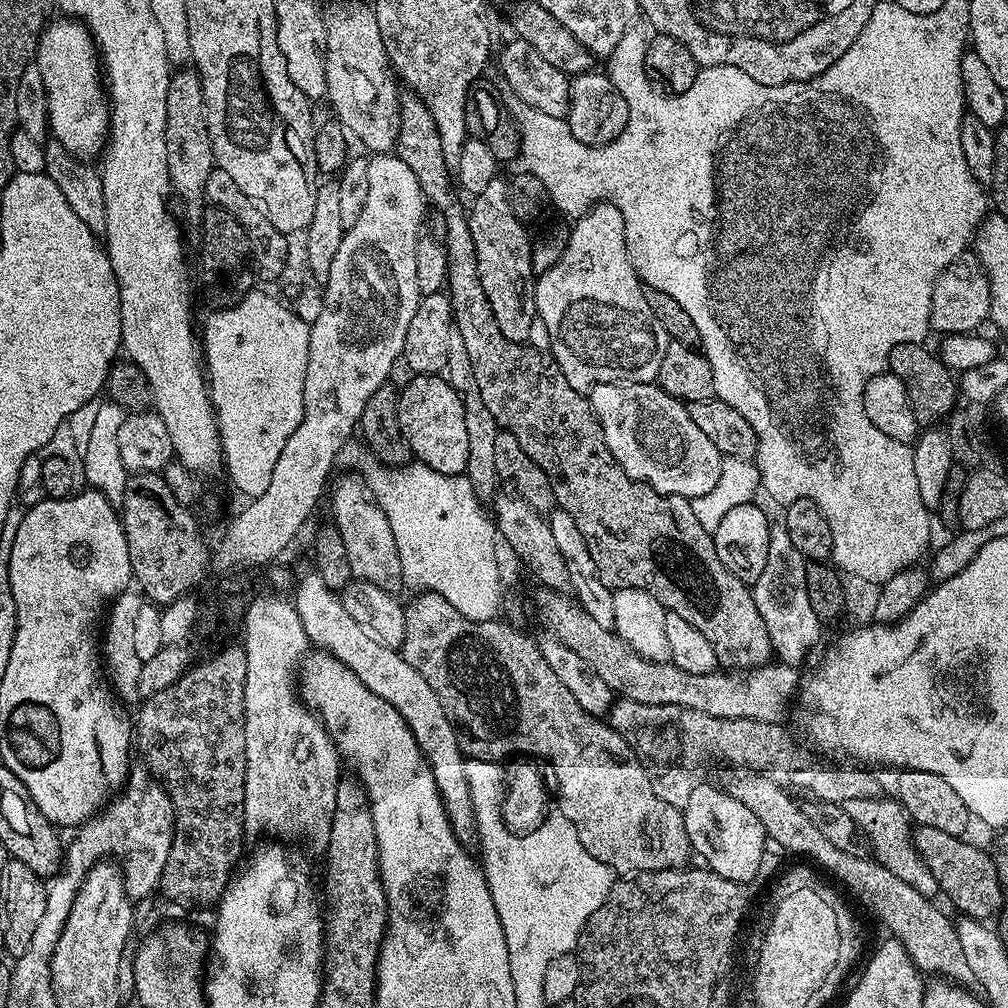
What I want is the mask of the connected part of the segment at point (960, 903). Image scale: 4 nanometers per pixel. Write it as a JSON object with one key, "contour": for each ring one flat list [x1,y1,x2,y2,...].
{"contour":[[934,826,917,827,914,839,918,854,926,862,930,874,934,874,940,892,948,895,949,902,958,911,964,912,960,914,981,922,991,921,991,916,992,919,999,917,1000,909,1006,904,1006,890,1000,885,996,864,987,851,984,853,968,838,945,834,942,830,934,830]]}

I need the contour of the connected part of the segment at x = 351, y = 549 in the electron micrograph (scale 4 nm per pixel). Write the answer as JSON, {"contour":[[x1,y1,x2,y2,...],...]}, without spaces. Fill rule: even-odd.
{"contour":[[355,475,344,476,331,489,332,516,334,526,342,534,342,542,346,545,346,555,350,562,353,577,358,580,372,582,381,590,393,594,399,593,399,588,405,587,402,574,402,558,398,558,398,546,394,542,394,532,386,514,377,507,370,493,364,486,363,479]]}

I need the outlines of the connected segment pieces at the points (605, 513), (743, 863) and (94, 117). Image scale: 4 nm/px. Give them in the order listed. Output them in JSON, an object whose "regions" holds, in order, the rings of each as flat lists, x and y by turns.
{"regions":[[[409,95,407,99,400,106,400,133,394,152,402,162,406,162,406,166,410,166,410,170,414,170,414,178,418,178,418,186,425,201,431,207,433,204,433,209,446,220,446,240,443,246,448,256,446,295,452,303,452,323,458,334,462,334,470,366,474,366,474,382,478,382,482,402,486,402,490,414,494,414,497,429,514,434,522,450,526,450,526,454,530,454,530,458,534,458,534,462,546,470,557,505,563,512,570,514,578,530,582,530,590,558,594,558,596,574,607,588,646,590,646,594,658,598,664,609,676,612,678,618,686,618,690,626,697,628,712,643,716,663,725,669,751,670,769,663,774,656,772,639,770,634,766,634,766,622,762,622,762,614,758,614,751,587,744,584,742,578,734,578,734,574,722,566,722,558,718,558,712,533,702,530,702,522,694,518,692,501,684,496,662,496,649,484,631,480,614,454,610,454,602,426,592,412,589,397,574,390,574,386,566,382,566,374,562,374,555,360,546,359,545,356,544,361,542,353,528,348,527,343,510,342,510,338,498,330,498,322,494,322,494,310,490,310,490,302,486,302,486,290,482,290,478,278,474,238,470,238,468,229,468,213,465,205,460,205,456,197,454,176,442,154,434,118,418,97]],[[696,784,690,802,682,809,684,825,693,853,701,856,703,863,714,874,730,878,736,884,747,885,760,872,760,863,764,860,766,837,762,822,754,816,754,810,748,810,723,787,712,784]],[[72,18,59,19,53,19,41,32,34,57,48,100,48,127,56,141,73,155,99,157,108,135,110,111,102,87,102,61,96,41,83,23]]]}

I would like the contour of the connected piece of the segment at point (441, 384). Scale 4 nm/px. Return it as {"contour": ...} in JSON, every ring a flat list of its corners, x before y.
{"contour":[[413,375,412,381,405,388,399,389,398,398,398,426,400,435,408,443,408,451,419,463,425,464,430,470,436,470,438,474,458,476,467,473,468,459,470,458,470,437,466,434,466,414,462,406,462,398,454,390,454,386,448,384,443,375,418,376]]}

